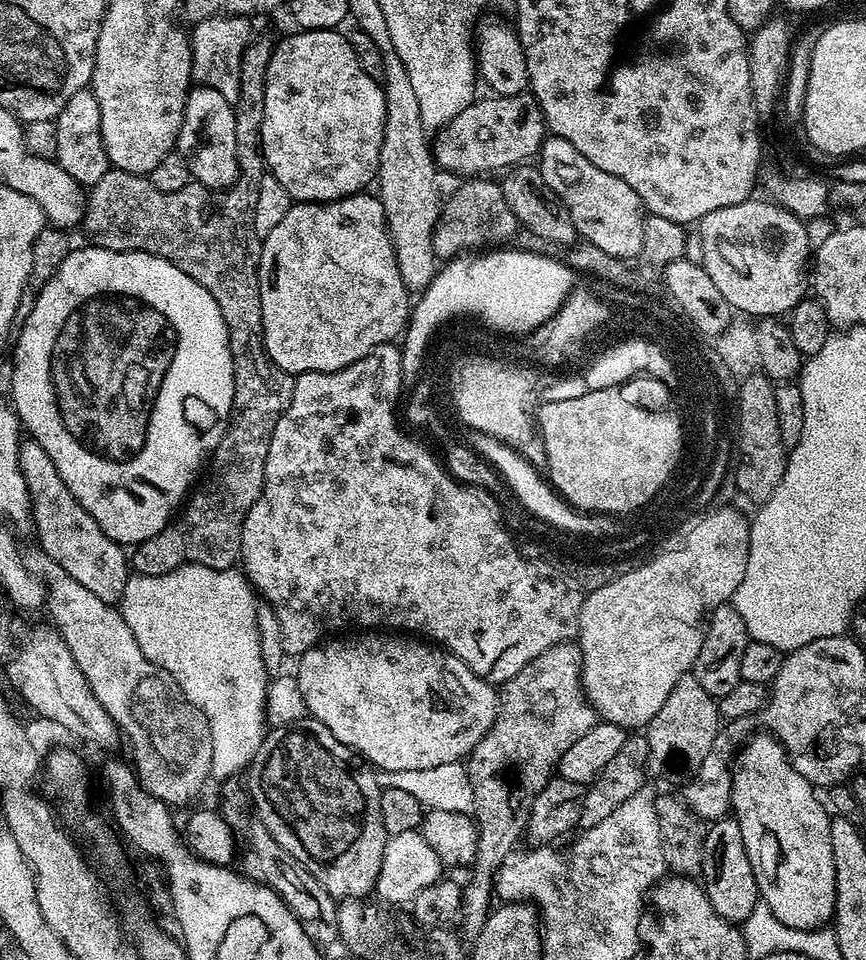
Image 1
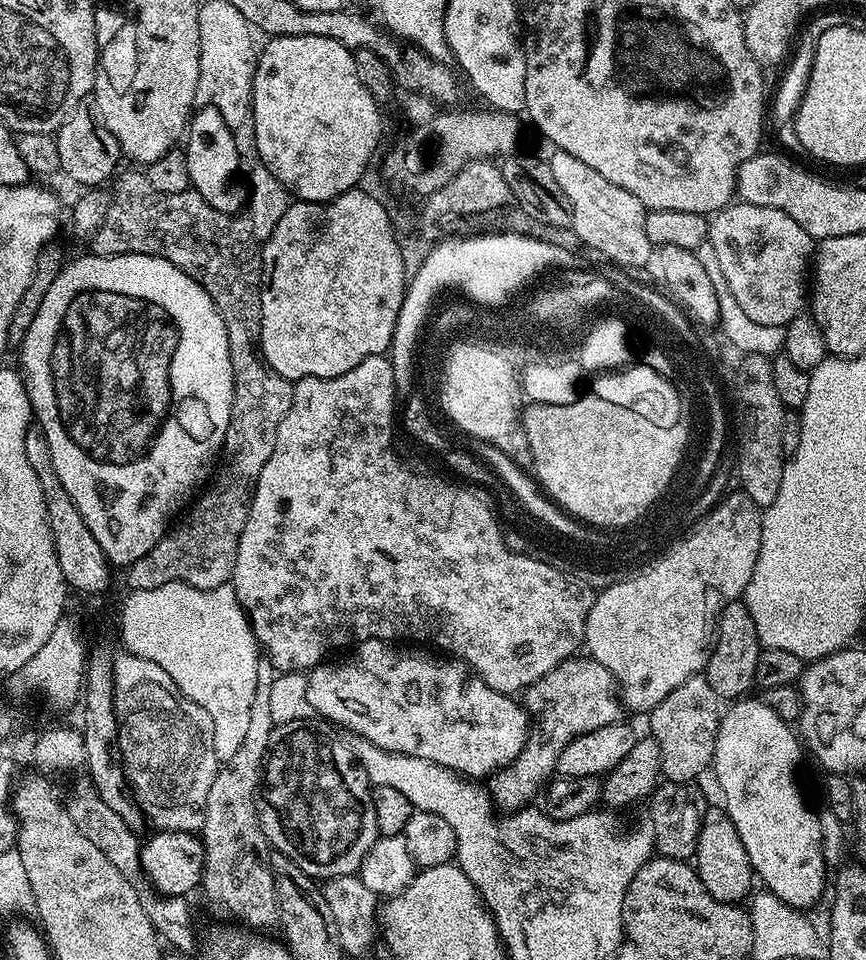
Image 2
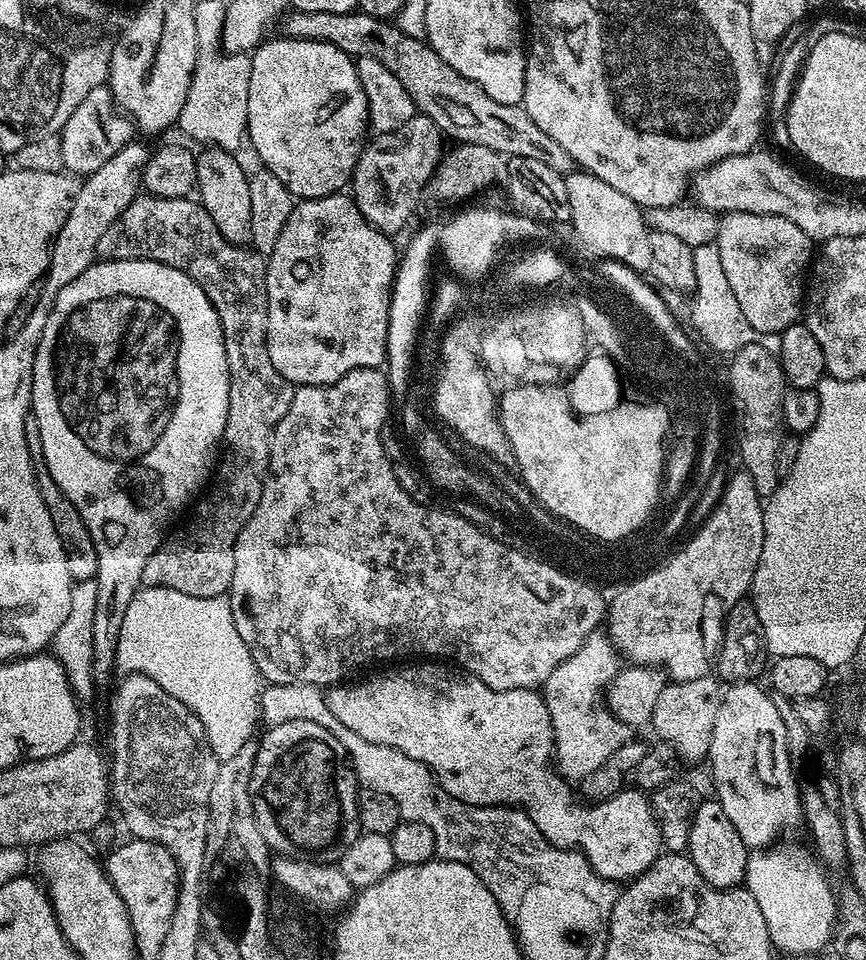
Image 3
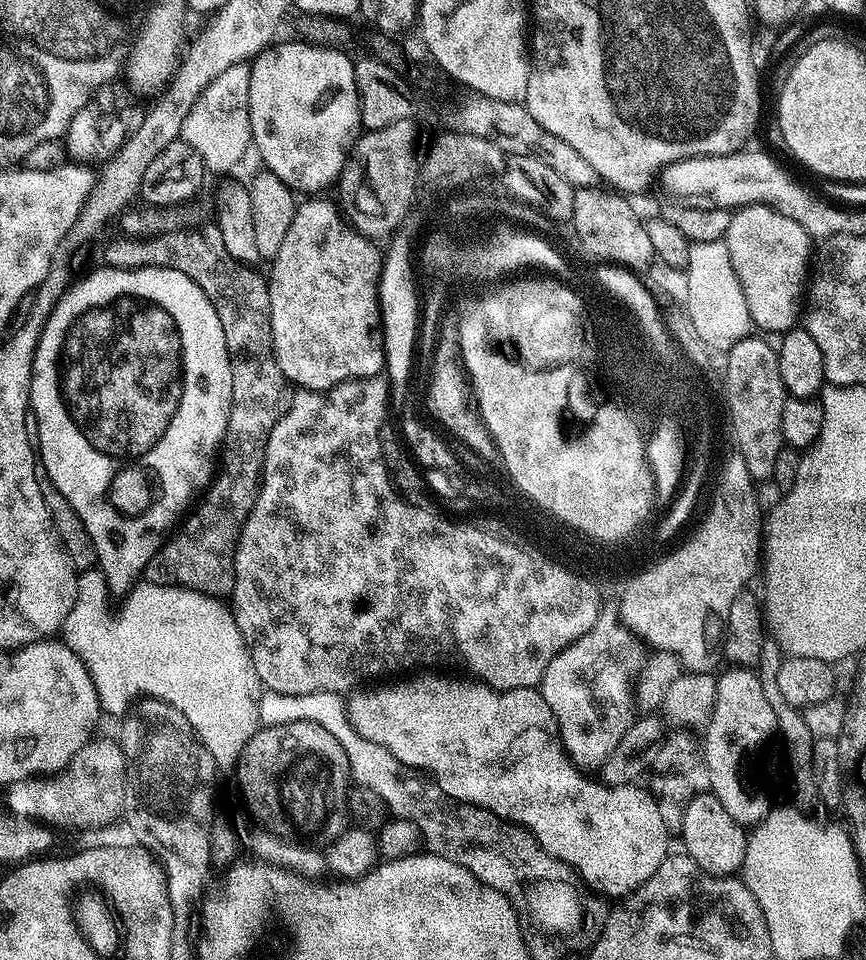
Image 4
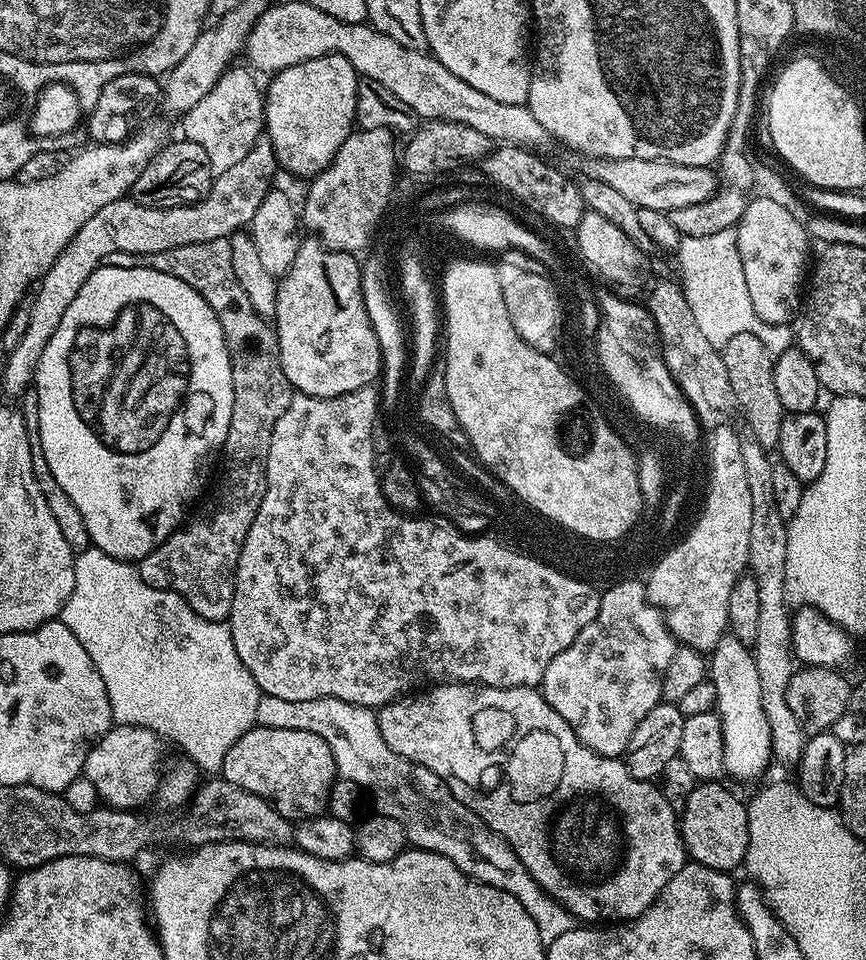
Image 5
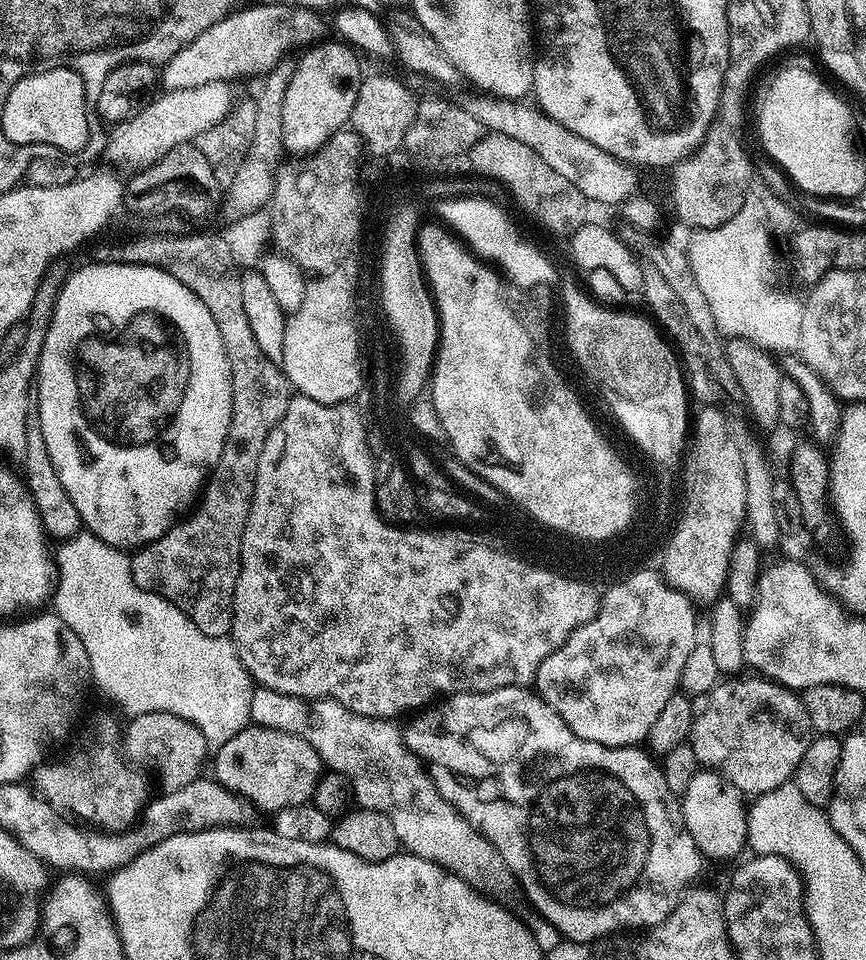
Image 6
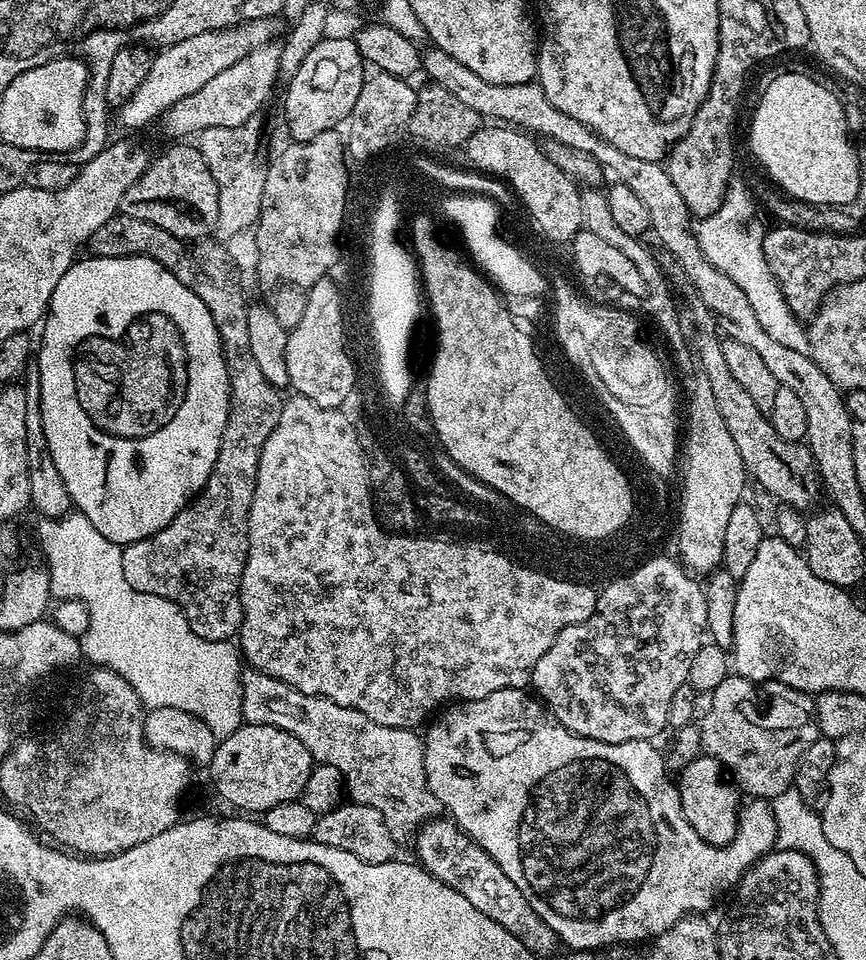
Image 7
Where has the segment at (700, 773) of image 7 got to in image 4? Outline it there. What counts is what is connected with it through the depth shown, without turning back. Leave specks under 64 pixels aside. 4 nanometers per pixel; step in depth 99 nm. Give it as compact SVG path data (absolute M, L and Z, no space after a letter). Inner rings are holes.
M704 790L701 796L700 793L693 795L690 806L686 806L686 818L682 818L679 835L684 836L683 851L704 872L728 878L743 869L748 845L745 825L732 818L711 791Z

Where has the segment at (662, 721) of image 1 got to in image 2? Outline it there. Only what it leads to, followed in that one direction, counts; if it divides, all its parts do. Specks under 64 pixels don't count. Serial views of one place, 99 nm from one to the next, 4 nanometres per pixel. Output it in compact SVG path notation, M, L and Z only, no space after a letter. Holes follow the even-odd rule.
M703 674L686 678L686 682L682 682L682 686L678 686L678 690L670 690L670 694L666 694L666 698L662 698L662 702L658 702L658 706L652 709L650 736L651 739L658 742L660 747L660 770L665 781L674 784L691 784L699 781L701 779L699 776L712 768L721 715L722 701L720 696L714 694L714 689L710 687L710 682Z

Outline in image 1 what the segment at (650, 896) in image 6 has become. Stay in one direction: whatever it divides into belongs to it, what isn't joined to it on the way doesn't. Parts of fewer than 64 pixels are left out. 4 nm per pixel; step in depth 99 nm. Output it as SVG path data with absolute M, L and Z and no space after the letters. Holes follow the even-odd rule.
M376 630L360 635L364 636L329 639L299 657L300 669L295 669L294 675L307 715L322 722L338 742L382 772L430 770L430 766L446 766L446 762L461 763L496 721L497 689L451 652L423 639L381 634Z

